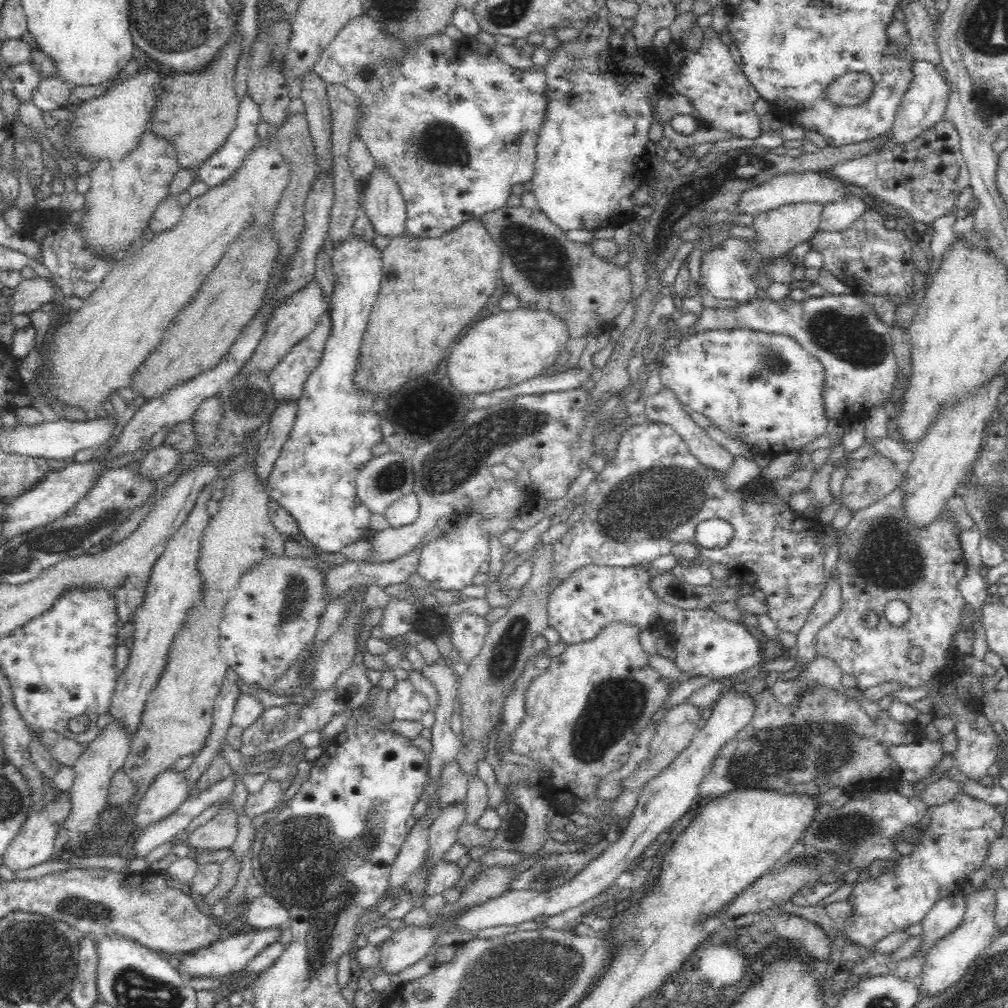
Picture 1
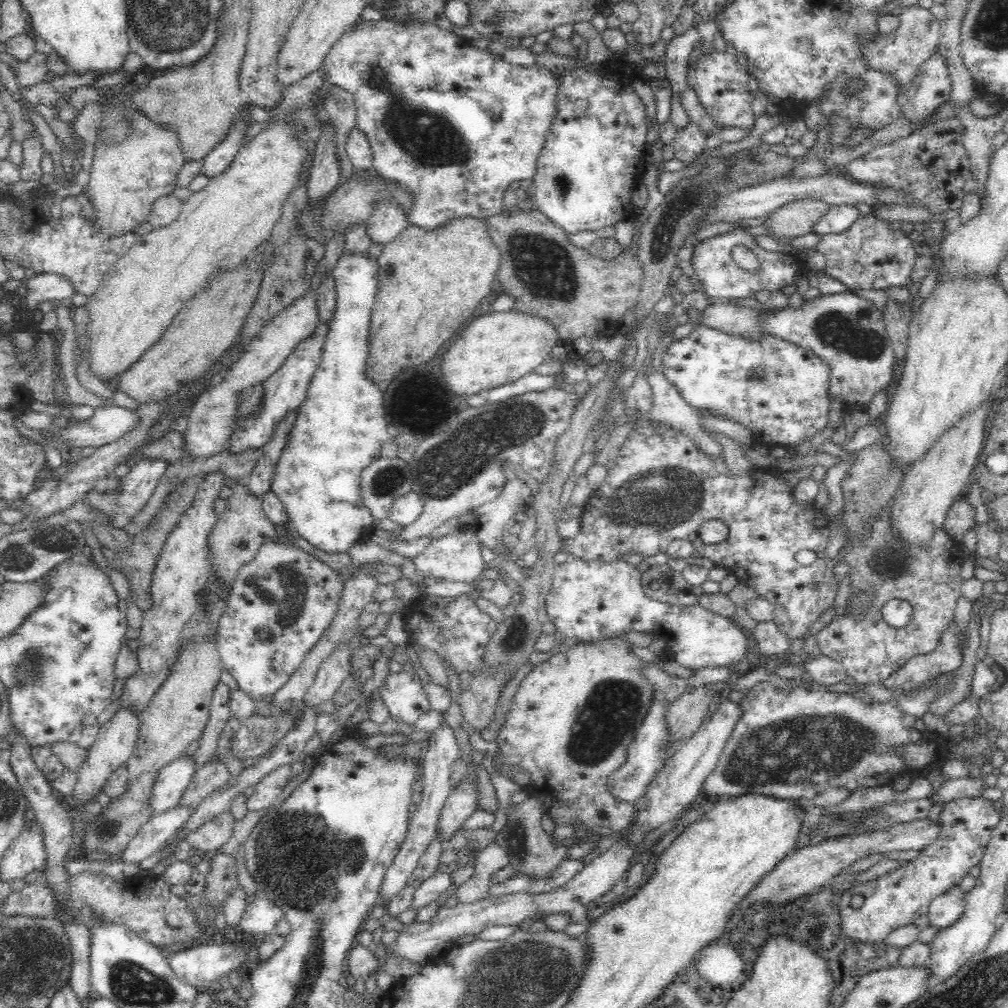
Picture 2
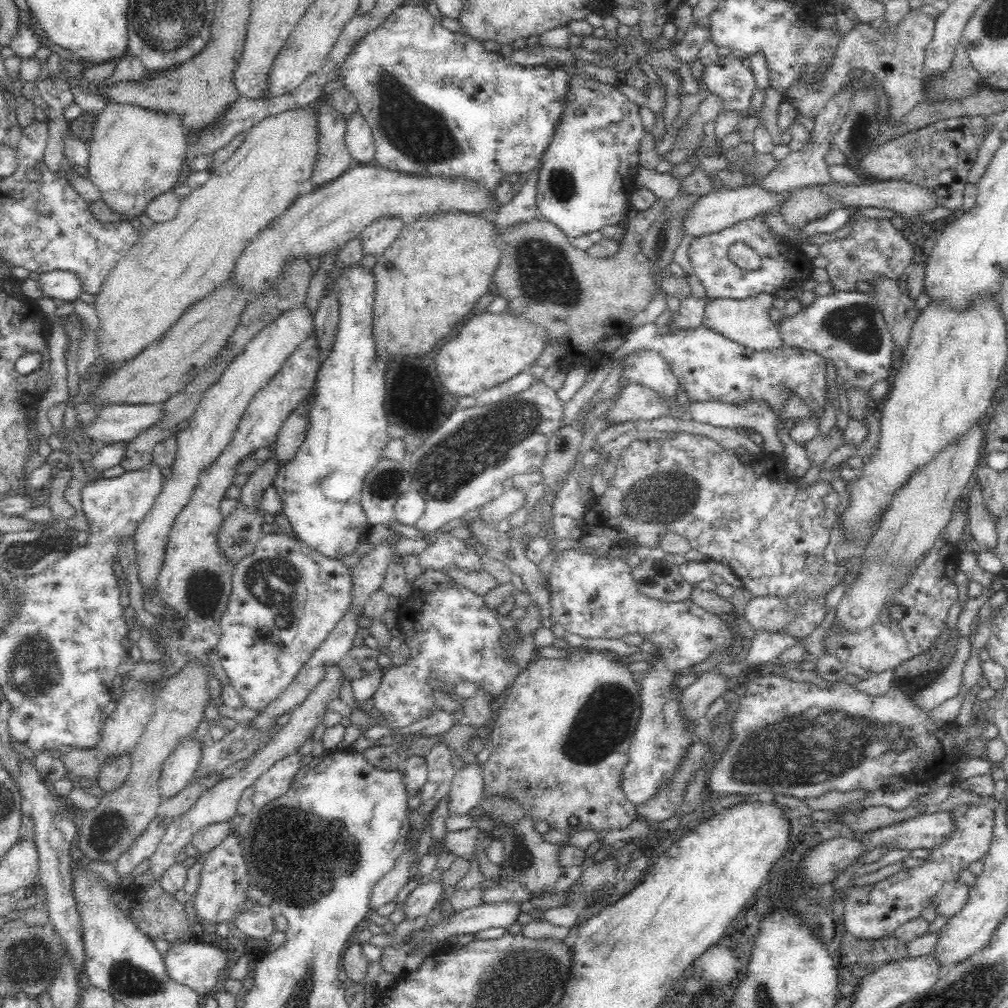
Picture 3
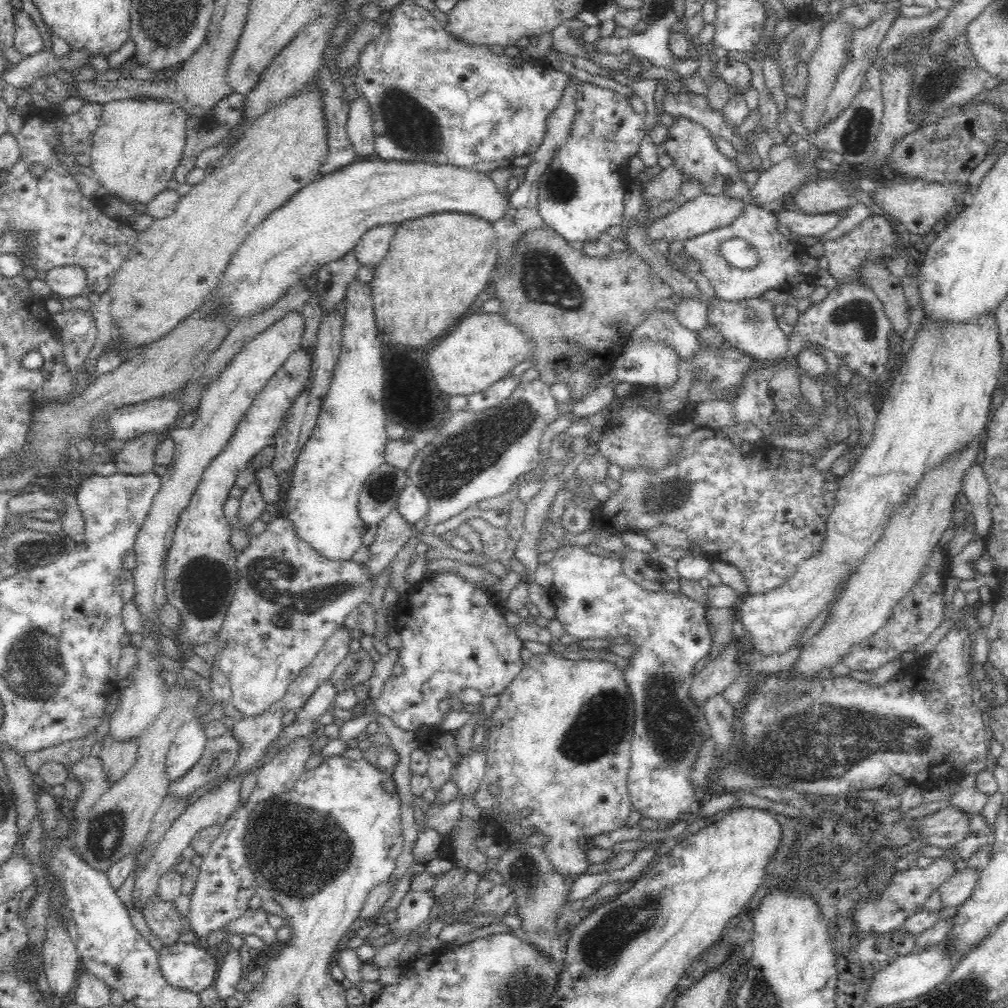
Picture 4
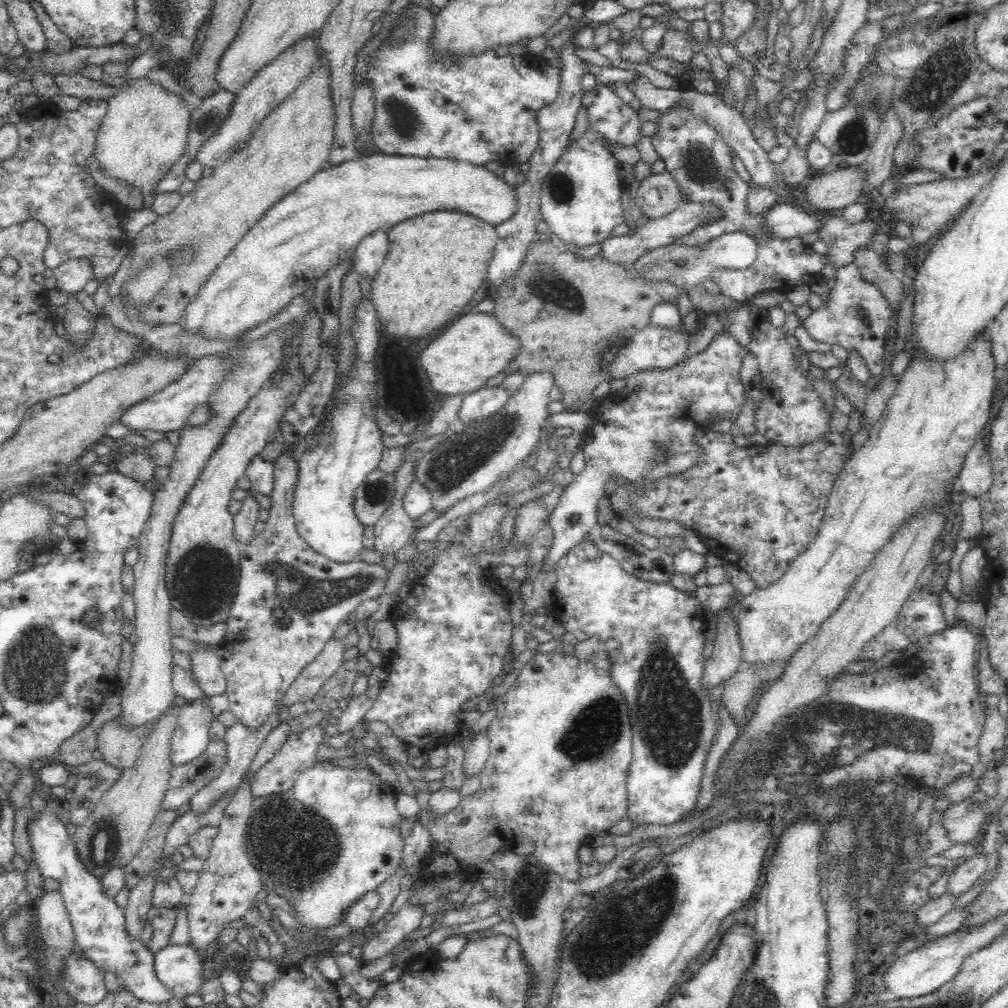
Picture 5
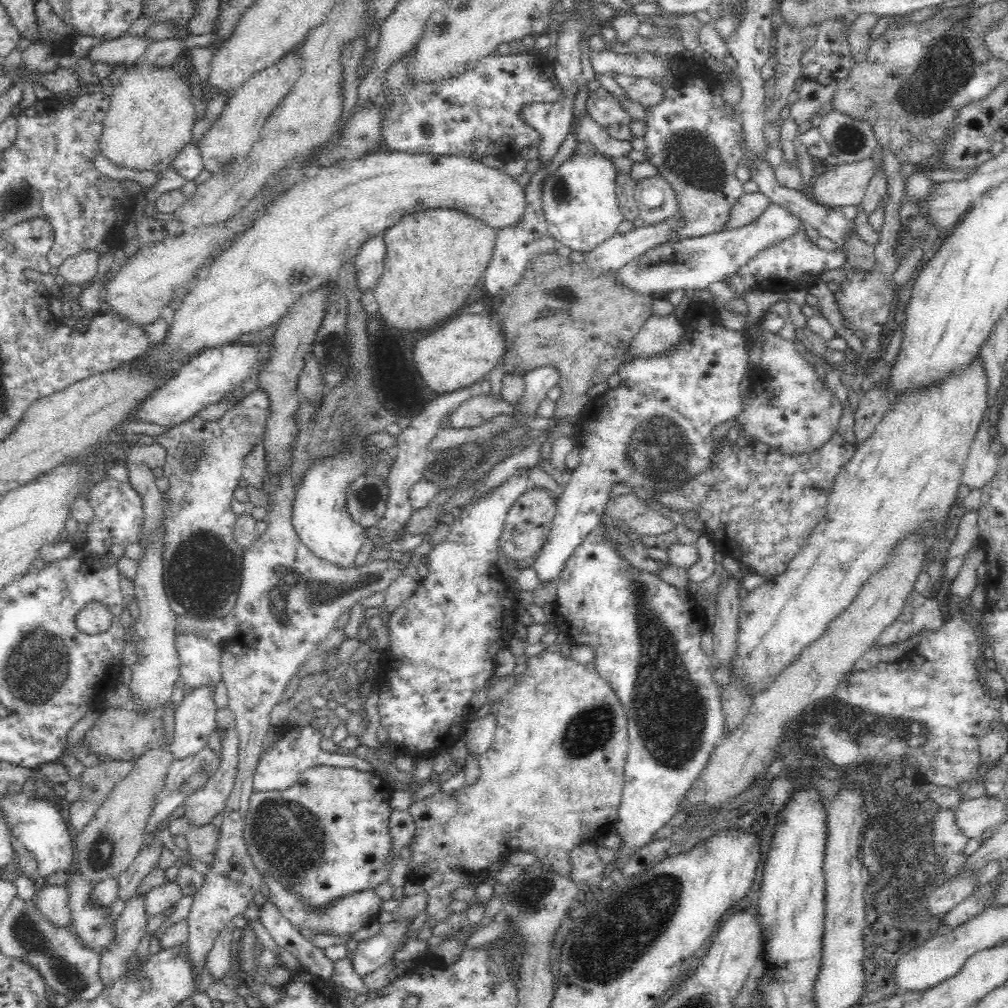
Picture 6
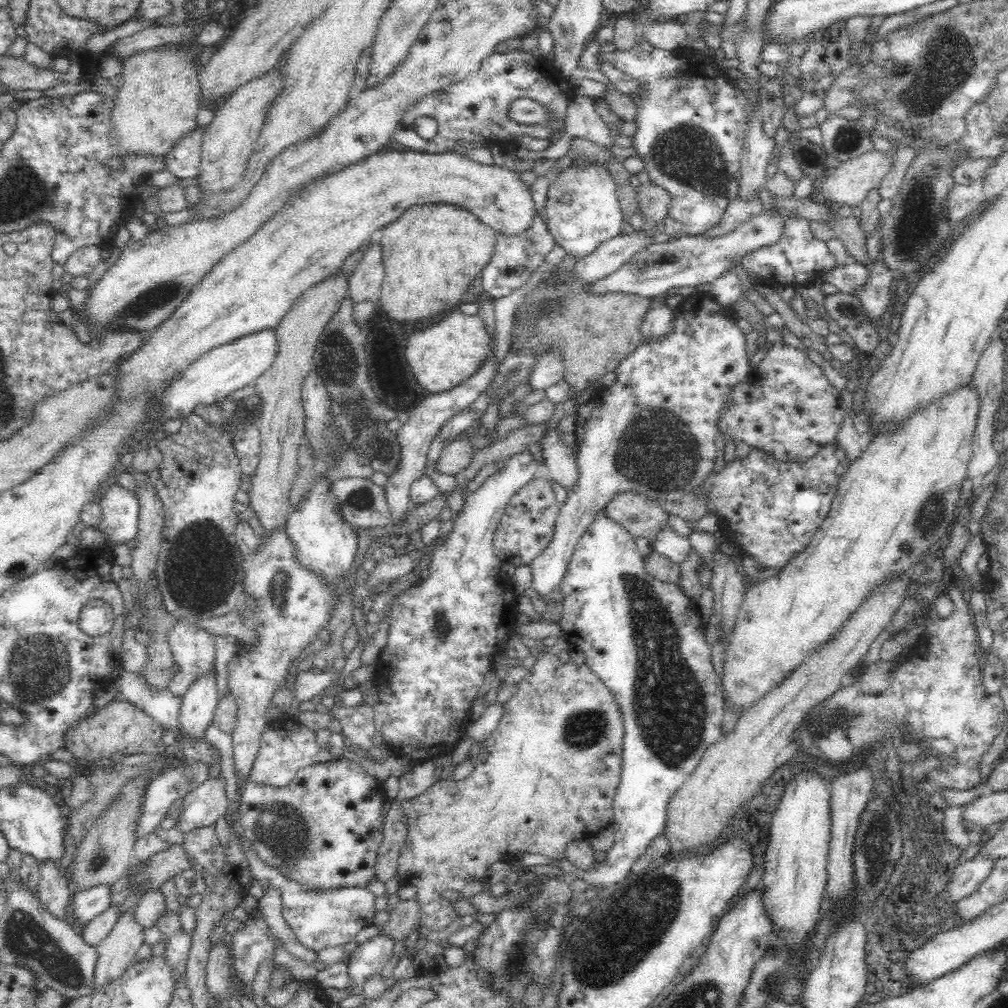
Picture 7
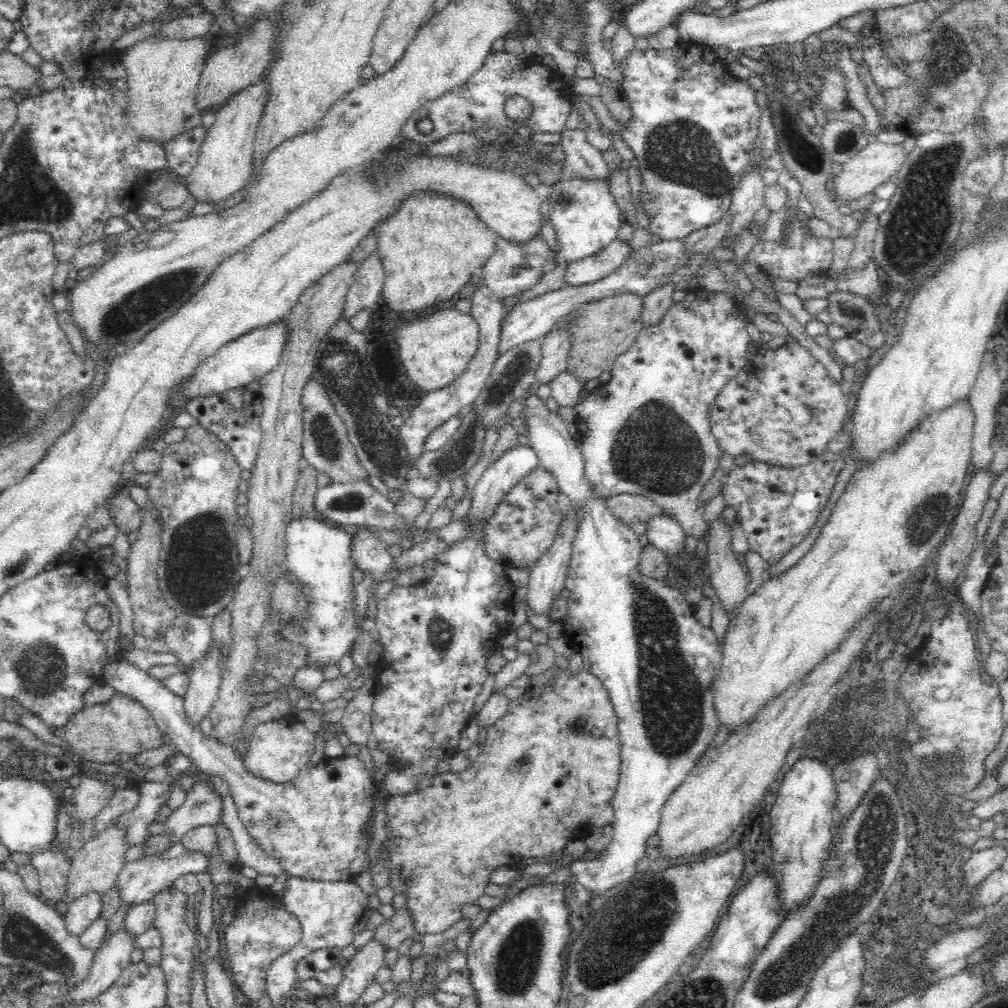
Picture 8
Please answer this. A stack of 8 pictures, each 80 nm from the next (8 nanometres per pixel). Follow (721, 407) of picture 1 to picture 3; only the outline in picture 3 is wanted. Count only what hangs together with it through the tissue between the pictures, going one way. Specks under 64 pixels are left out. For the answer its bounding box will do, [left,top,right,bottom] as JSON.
[598,322,828,415]

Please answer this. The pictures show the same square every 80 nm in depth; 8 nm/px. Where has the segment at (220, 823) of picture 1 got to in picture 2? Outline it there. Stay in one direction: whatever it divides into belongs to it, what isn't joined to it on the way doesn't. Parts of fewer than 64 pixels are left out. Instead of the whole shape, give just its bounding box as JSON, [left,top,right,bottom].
[185,811,234,856]

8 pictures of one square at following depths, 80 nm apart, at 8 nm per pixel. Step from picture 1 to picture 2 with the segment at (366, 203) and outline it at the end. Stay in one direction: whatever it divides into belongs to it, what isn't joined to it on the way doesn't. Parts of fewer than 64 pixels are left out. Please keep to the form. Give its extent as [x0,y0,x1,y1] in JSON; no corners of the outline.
[365,203,408,246]

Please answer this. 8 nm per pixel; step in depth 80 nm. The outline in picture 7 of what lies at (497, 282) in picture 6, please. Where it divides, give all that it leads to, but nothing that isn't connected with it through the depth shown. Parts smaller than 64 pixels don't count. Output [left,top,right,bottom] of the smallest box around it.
[480,212,556,300]

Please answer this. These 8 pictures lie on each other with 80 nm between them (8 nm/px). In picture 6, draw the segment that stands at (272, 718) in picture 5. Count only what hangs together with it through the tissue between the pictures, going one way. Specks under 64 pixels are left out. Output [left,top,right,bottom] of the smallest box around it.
[182,727,238,828]

